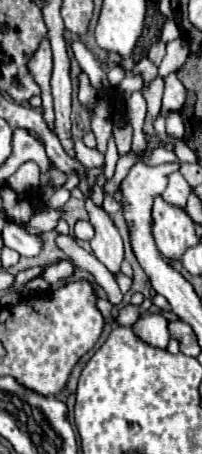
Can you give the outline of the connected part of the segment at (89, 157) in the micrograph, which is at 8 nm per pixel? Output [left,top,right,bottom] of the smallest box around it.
[74,138,104,168]

